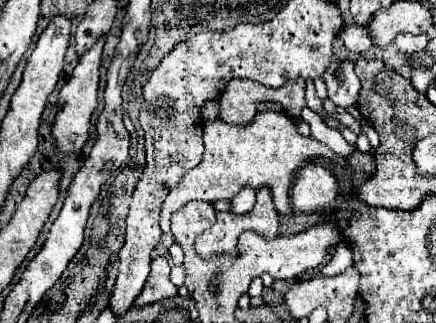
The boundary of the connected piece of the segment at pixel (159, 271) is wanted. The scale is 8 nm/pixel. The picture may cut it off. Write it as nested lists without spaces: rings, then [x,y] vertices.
[[[157,257],[151,261],[151,273],[147,277],[143,291],[137,295],[133,307],[143,307],[175,295],[177,295],[177,287],[169,281],[169,263],[165,257]]]

